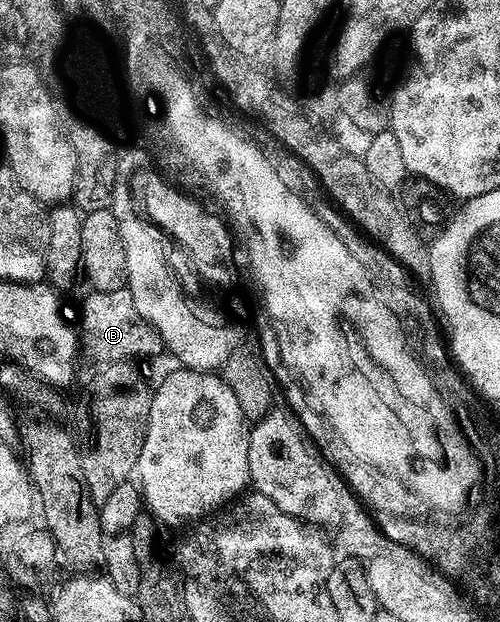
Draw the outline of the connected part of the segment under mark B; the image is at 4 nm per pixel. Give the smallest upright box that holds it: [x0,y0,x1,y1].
[80,287,164,363]

